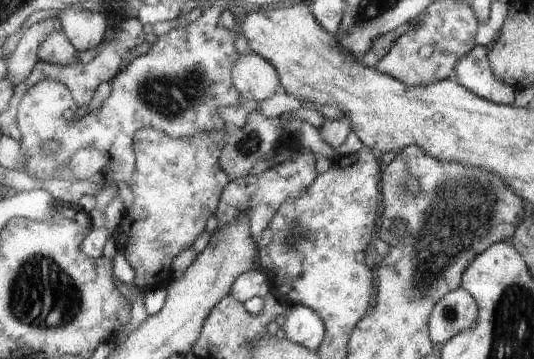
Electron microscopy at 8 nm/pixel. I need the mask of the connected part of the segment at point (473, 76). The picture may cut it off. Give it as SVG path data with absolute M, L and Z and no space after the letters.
M473 46L463 57L460 57L453 68L452 77L478 98L494 104L514 105L514 91L504 84L503 79L492 76L487 61L487 47Z

